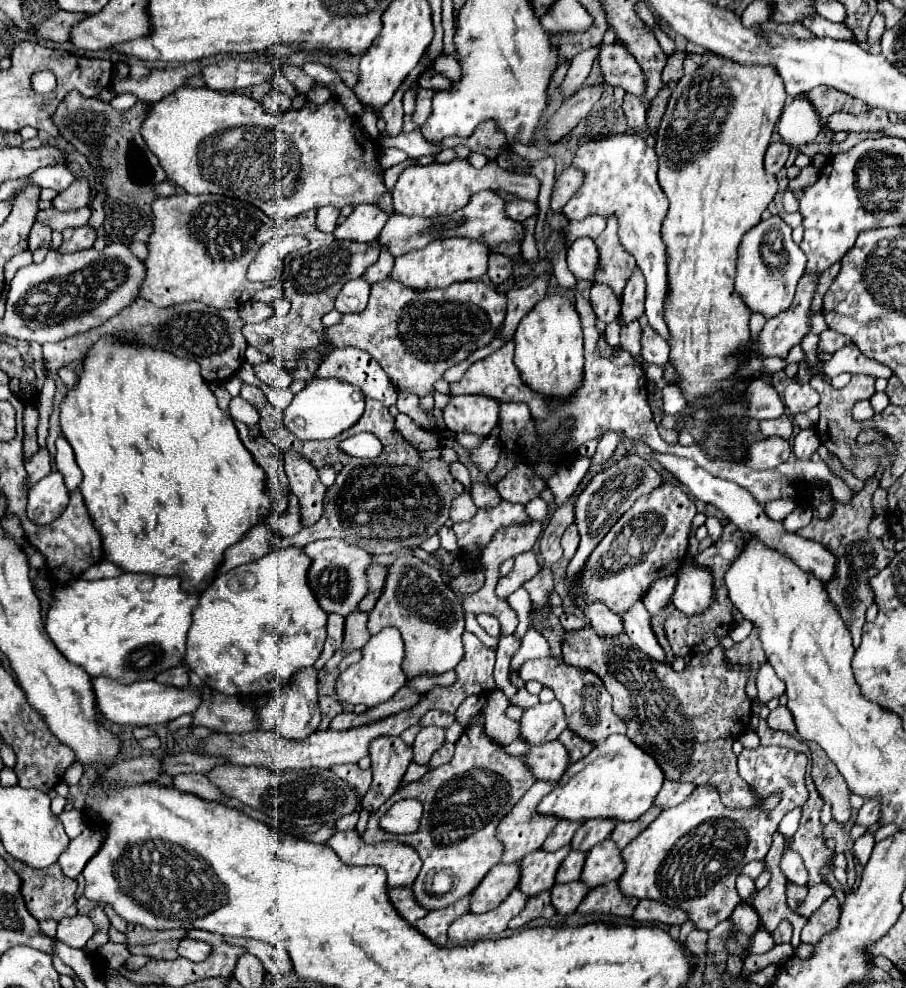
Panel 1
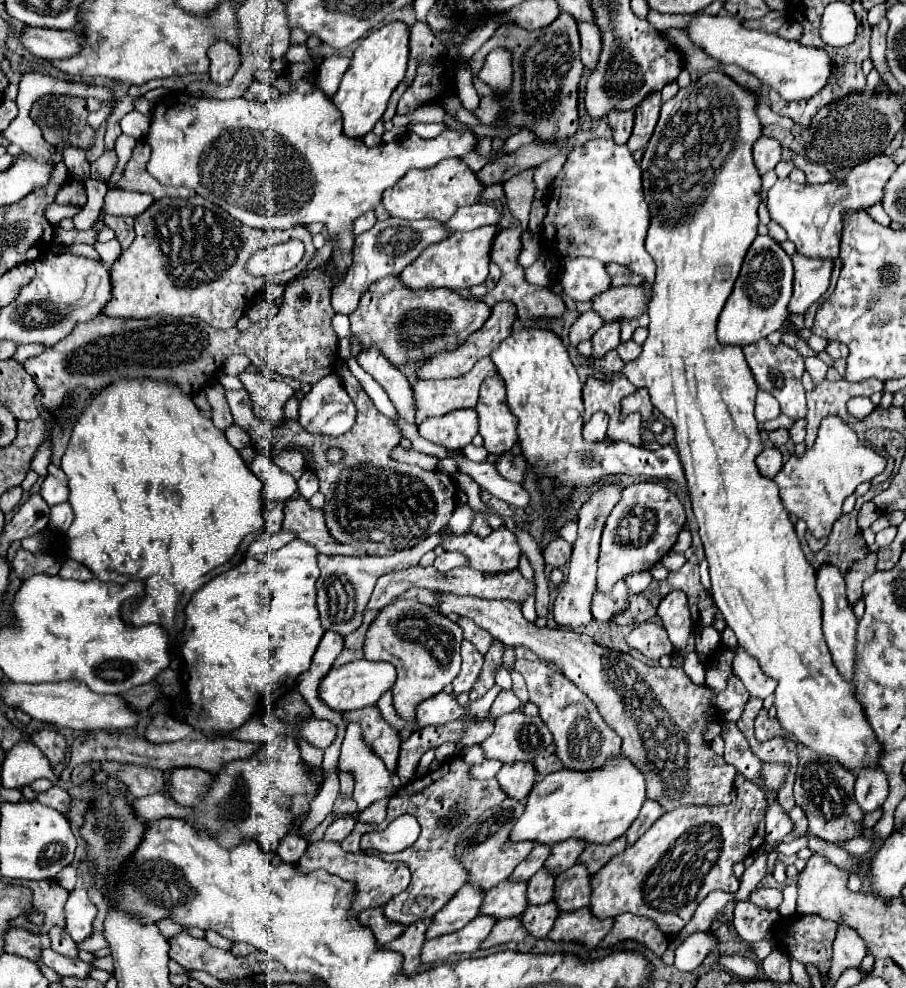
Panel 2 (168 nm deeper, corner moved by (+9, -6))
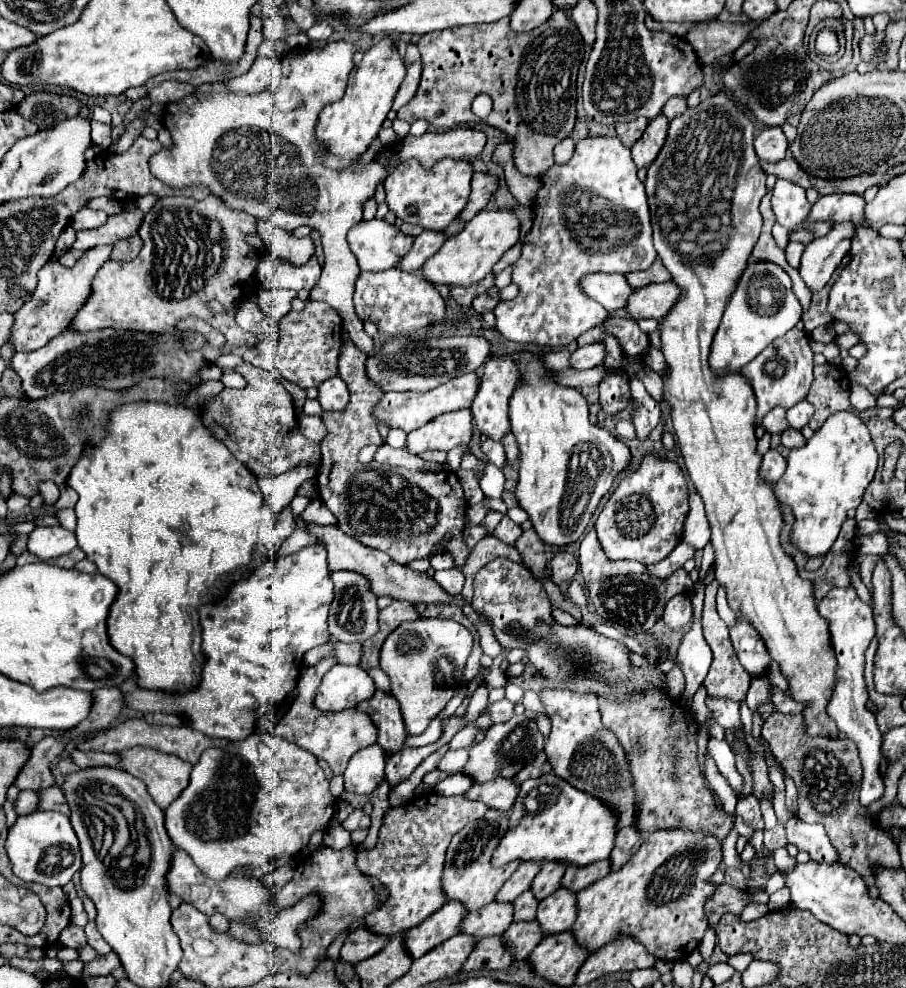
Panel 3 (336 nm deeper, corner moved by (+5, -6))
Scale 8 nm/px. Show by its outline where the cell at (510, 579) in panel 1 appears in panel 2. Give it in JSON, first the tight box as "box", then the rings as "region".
{"box":[442,527,520,575],"region":[[[506,527],[498,529],[496,533],[490,533],[483,539],[472,531],[464,535],[454,535],[448,531],[442,545],[448,551],[456,549],[466,557],[470,557],[470,567],[482,571],[484,575],[514,571],[520,559],[520,547],[516,535]]]}

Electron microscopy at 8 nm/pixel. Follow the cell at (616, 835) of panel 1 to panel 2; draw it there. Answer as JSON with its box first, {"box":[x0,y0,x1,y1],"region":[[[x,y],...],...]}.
{"box":[580,835,626,873],"region":[[[622,835],[620,839],[614,839],[614,843],[606,843],[606,845],[596,845],[590,843],[584,853],[580,855],[580,863],[586,863],[586,867],[590,867],[590,873],[596,873],[600,867],[604,867],[610,857],[622,853],[626,849],[626,837]]]}

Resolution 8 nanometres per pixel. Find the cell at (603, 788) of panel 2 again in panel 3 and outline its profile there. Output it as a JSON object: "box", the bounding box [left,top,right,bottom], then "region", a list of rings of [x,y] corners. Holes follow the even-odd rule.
{"box":[492,773,616,867],"region":[[[546,773],[538,779],[526,779],[520,785],[520,793],[510,809],[508,817],[508,829],[504,837],[500,839],[494,855],[492,855],[492,867],[502,867],[512,861],[534,861],[534,863],[544,863],[544,861],[556,861],[556,863],[570,863],[576,867],[590,865],[594,861],[602,861],[610,857],[610,851],[614,847],[614,837],[616,837],[616,815],[614,811],[610,813],[606,805],[598,803],[592,795],[586,795],[574,787],[570,787],[564,779],[558,779],[554,773]],[[532,795],[536,797],[536,811],[530,813],[526,809],[526,797]]]}

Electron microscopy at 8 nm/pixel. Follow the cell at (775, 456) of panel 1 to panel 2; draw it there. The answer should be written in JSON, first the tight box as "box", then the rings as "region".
{"box":[756,447,782,479],"region":[[[776,447],[764,449],[764,451],[756,457],[756,465],[758,465],[758,471],[760,471],[764,477],[774,479],[774,475],[782,469],[782,453],[780,453]]]}

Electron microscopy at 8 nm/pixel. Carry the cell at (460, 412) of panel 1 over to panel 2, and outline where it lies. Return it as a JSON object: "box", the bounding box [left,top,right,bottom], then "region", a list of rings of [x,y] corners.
{"box":[420,409,478,449],"region":[[[456,409],[420,423],[420,435],[446,449],[466,447],[478,435],[478,413],[474,409]]]}

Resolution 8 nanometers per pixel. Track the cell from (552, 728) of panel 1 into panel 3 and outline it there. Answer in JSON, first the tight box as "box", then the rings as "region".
{"box":[460,717,544,785],"region":[[[512,717],[510,721],[506,723],[496,723],[492,725],[484,739],[474,743],[470,747],[470,757],[468,757],[468,763],[460,769],[460,773],[468,775],[474,785],[476,783],[484,783],[484,781],[490,781],[494,777],[514,777],[522,767],[526,767],[526,763],[530,763],[540,751],[544,749],[544,737],[542,733],[538,731],[536,723],[526,719],[526,717]]]}

